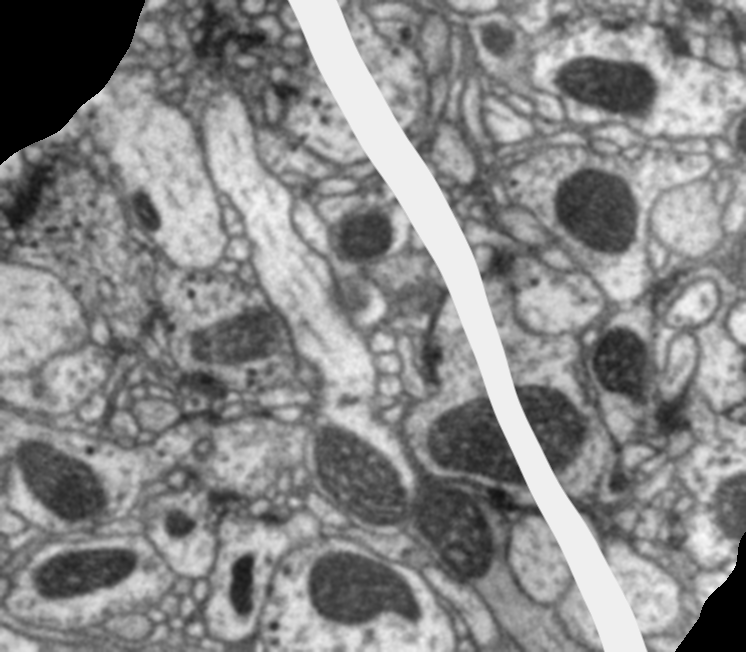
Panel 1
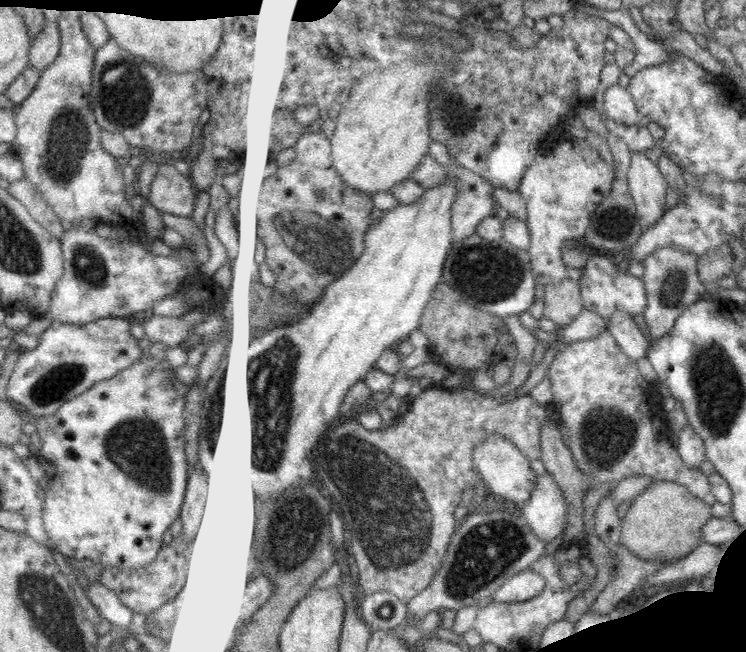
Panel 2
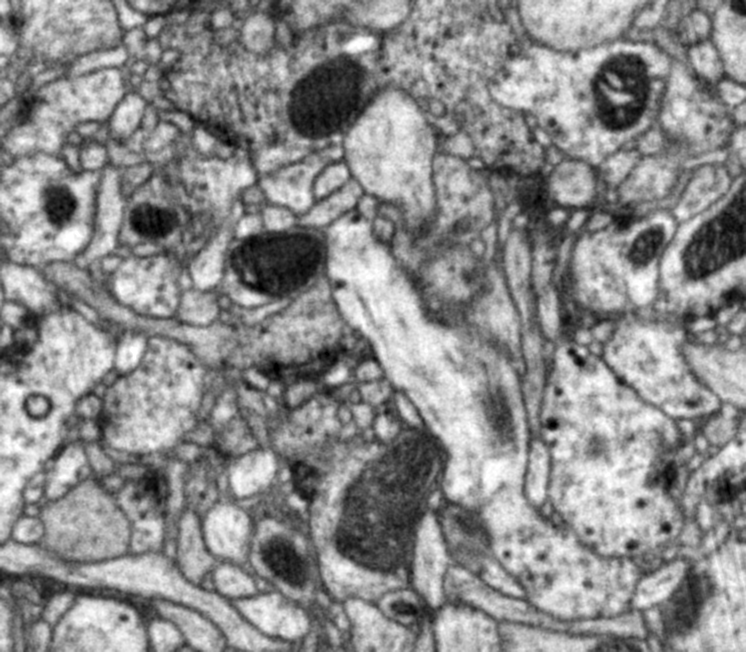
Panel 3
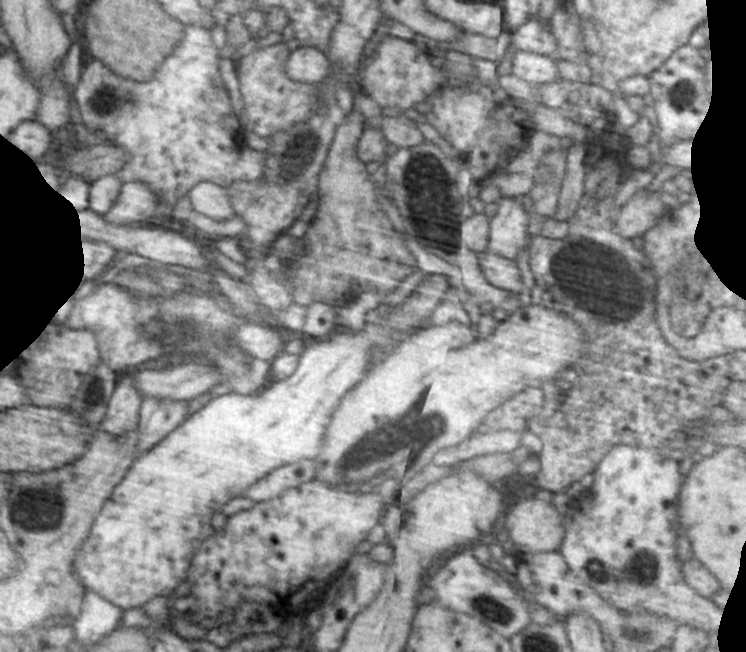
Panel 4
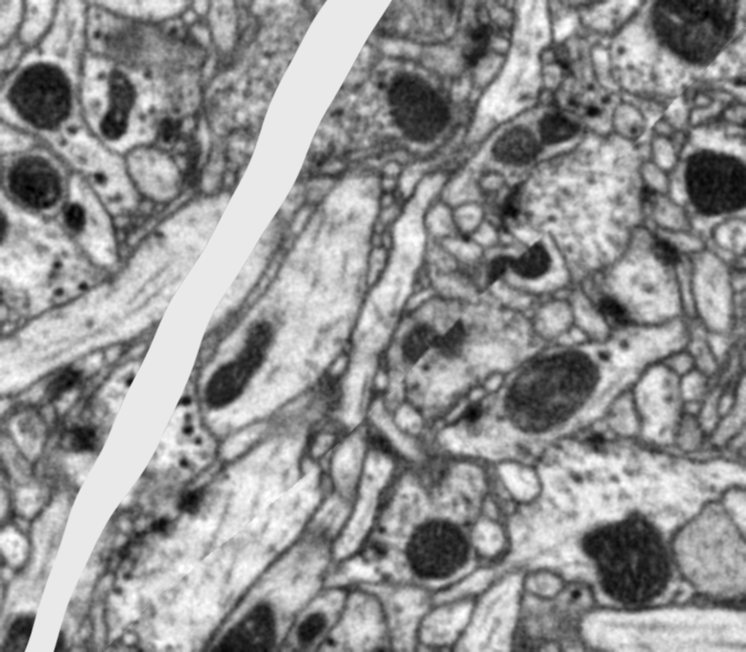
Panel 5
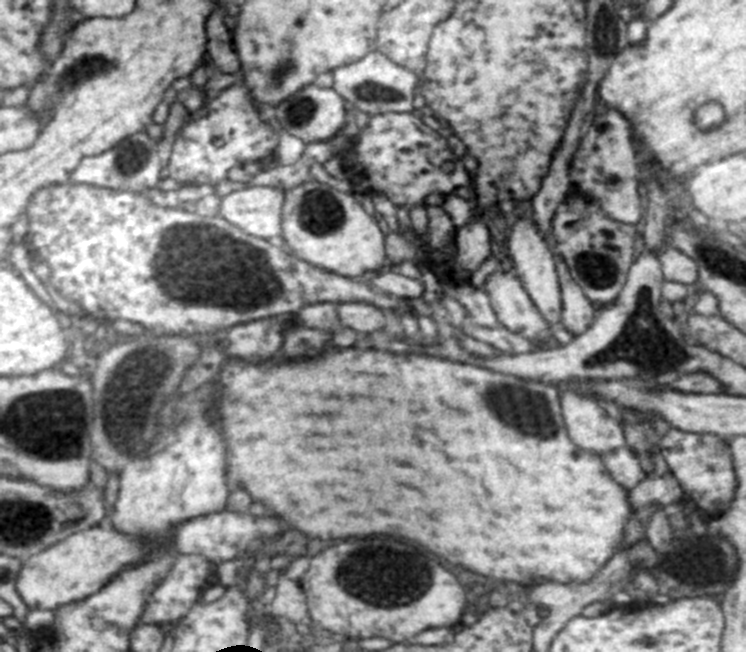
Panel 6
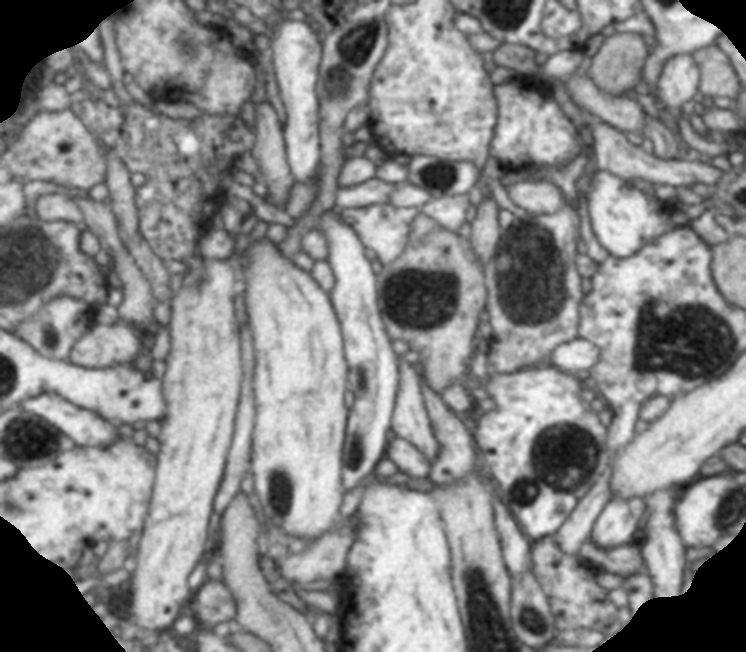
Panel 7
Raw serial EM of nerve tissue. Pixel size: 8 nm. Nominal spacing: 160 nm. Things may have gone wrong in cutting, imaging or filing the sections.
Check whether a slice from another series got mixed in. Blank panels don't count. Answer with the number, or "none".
6

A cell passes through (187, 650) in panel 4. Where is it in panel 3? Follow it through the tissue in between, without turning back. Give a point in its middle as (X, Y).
(655, 588)

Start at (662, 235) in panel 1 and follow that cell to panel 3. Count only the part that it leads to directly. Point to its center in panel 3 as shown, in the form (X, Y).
(88, 525)

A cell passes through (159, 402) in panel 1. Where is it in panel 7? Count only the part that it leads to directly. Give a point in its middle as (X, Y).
(102, 345)

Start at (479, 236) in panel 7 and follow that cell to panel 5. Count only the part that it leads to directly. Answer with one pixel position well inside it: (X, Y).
(554, 317)

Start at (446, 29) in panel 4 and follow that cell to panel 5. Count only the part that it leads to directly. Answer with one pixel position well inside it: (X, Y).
(711, 286)

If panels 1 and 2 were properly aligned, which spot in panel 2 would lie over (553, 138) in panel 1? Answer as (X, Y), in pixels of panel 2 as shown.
(637, 359)

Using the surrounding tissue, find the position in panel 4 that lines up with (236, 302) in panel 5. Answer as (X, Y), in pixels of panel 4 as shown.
(426, 484)

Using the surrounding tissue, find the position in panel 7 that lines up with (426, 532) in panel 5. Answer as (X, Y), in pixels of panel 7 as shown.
(544, 454)

